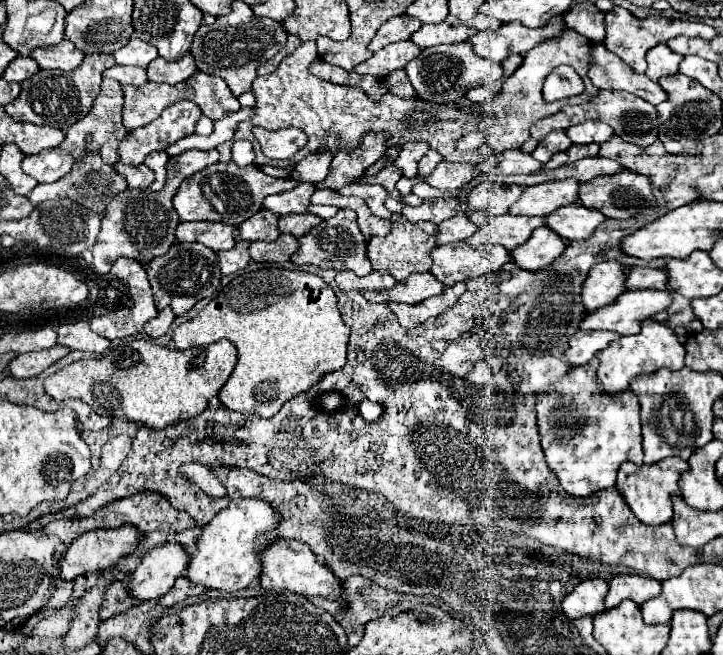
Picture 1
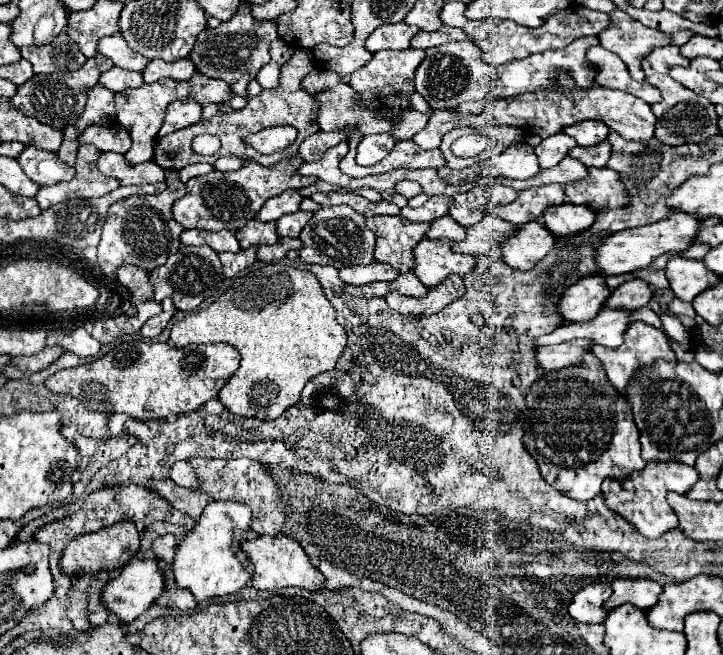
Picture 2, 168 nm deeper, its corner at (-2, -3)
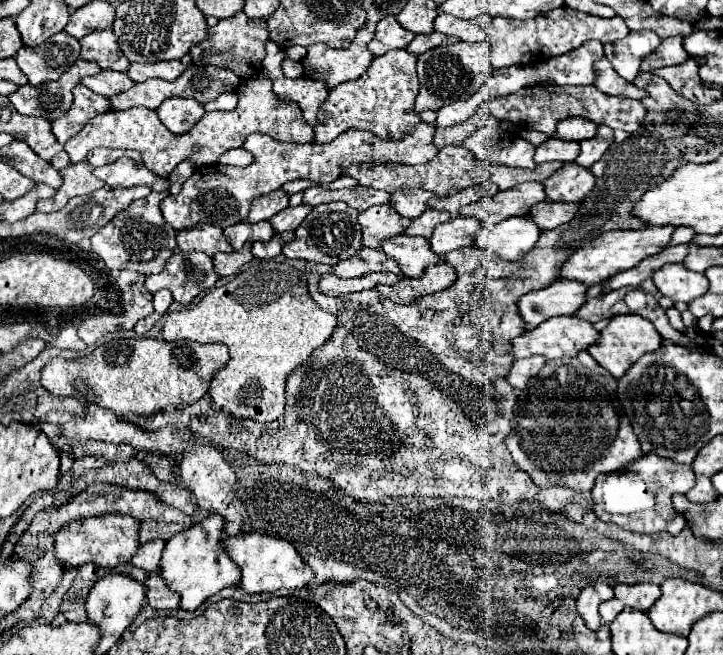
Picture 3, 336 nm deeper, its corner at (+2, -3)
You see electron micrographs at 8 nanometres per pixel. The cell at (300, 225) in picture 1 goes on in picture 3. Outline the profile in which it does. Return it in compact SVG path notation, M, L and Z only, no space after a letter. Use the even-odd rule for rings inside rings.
M300 205L300 207L286 207L284 211L280 211L278 215L274 215L270 219L270 225L274 227L276 233L284 233L284 231L294 231L304 217L312 211L312 207L308 205Z

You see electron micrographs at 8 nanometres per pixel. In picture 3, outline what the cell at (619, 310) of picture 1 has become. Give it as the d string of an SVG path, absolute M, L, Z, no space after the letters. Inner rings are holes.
M552 317L544 323L540 323L536 329L526 331L524 335L512 339L510 353L514 359L532 357L532 355L540 355L544 359L576 357L580 351L588 349L598 337L600 337L600 333L592 327L592 323L584 323L582 319L576 319L576 317Z

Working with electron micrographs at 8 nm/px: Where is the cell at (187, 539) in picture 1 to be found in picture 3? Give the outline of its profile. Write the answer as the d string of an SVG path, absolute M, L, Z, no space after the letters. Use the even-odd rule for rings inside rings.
M152 539L144 545L140 545L140 549L136 551L136 555L132 557L132 565L136 565L138 569L144 571L158 571L158 563L160 563L160 555L164 549L164 541L162 539Z

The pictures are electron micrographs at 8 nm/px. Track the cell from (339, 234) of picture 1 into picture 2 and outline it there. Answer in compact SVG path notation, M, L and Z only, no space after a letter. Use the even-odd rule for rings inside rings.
M348 205L338 207L322 207L314 217L308 221L308 227L300 233L302 249L290 251L288 259L292 263L318 263L318 265L332 265L336 269L356 267L356 265L370 265L374 261L374 243L372 231L366 227L366 219L356 213Z

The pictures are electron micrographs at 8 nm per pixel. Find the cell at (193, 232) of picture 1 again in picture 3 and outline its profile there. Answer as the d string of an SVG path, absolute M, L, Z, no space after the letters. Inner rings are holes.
M210 223L180 231L176 235L176 243L178 243L180 251L184 251L184 253L200 251L210 257L216 253L230 253L232 251L230 243L224 239L222 229L216 225L210 225Z

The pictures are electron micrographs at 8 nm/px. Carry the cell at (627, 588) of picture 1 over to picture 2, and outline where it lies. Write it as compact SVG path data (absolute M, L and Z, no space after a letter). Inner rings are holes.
M616 579L612 583L612 597L604 603L606 611L616 609L618 605L632 603L642 611L648 611L652 605L656 605L658 595L662 593L662 587L652 579Z

